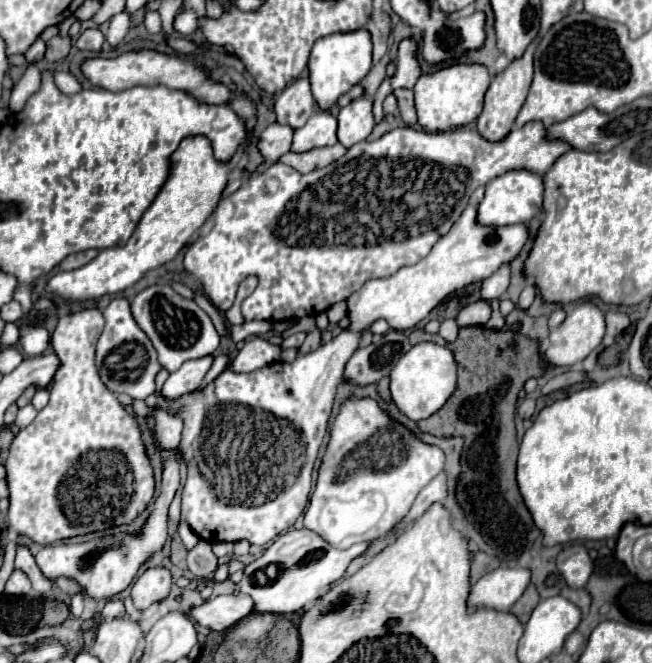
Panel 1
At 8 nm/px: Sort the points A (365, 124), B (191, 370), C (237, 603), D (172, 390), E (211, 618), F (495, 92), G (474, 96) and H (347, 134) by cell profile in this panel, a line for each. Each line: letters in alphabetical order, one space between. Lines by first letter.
A H
B D
C E
F
G

